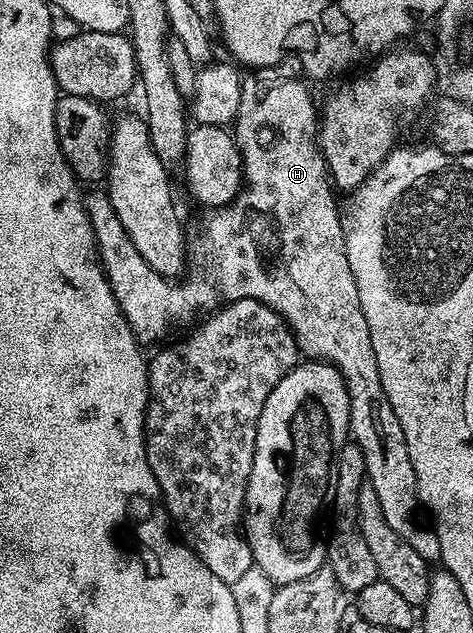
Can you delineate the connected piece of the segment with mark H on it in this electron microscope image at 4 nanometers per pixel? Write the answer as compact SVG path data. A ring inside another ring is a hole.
M246 77L243 78L242 88L240 89L240 109L238 110L238 116L234 118L232 124L232 134L234 140L238 142L238 148L242 153L244 186L227 207L219 207L207 214L210 216L203 221L202 231L189 236L188 266L181 281L165 279L163 275L156 273L156 269L152 269L152 265L148 265L148 261L144 261L144 257L140 257L140 253L136 253L136 245L132 245L128 233L124 233L124 225L120 225L120 217L116 217L116 209L112 209L112 201L105 190L94 191L91 195L89 192L85 196L86 211L90 214L94 236L98 241L98 253L102 256L102 265L106 272L106 279L110 282L110 288L116 297L116 301L120 305L120 309L132 329L132 333L138 338L139 344L142 345L154 343L157 339L164 338L169 333L170 326L173 323L182 323L185 319L192 318L197 311L204 310L205 307L214 309L219 305L225 304L227 301L236 299L255 299L264 305L268 305L277 315L282 316L286 320L286 324L288 324L290 330L294 332L294 339L298 343L299 352L303 356L309 357L314 361L331 363L344 377L346 388L350 394L350 435L353 442L358 443L364 453L366 477L372 485L377 499L380 500L380 509L384 512L384 521L388 521L388 526L396 533L400 533L400 537L404 537L404 541L408 541L408 545L412 545L412 549L416 549L416 553L420 553L420 557L424 557L427 564L437 564L442 558L438 534L427 526L427 524L425 527L418 520L420 504L418 501L418 490L416 489L416 469L412 469L412 457L408 457L408 441L404 441L404 429L400 429L400 420L396 418L392 404L388 401L388 393L384 393L384 385L380 385L380 365L376 365L376 349L372 349L372 333L368 329L368 321L364 321L364 309L360 309L360 293L356 293L356 277L352 277L352 265L348 265L344 219L341 214L338 216L338 203L334 200L336 191L332 186L330 173L326 166L326 159L322 155L319 108L317 106L314 108L314 99L310 96L309 89L298 79L282 79L279 83L265 83L262 79L249 79L249 77Z

